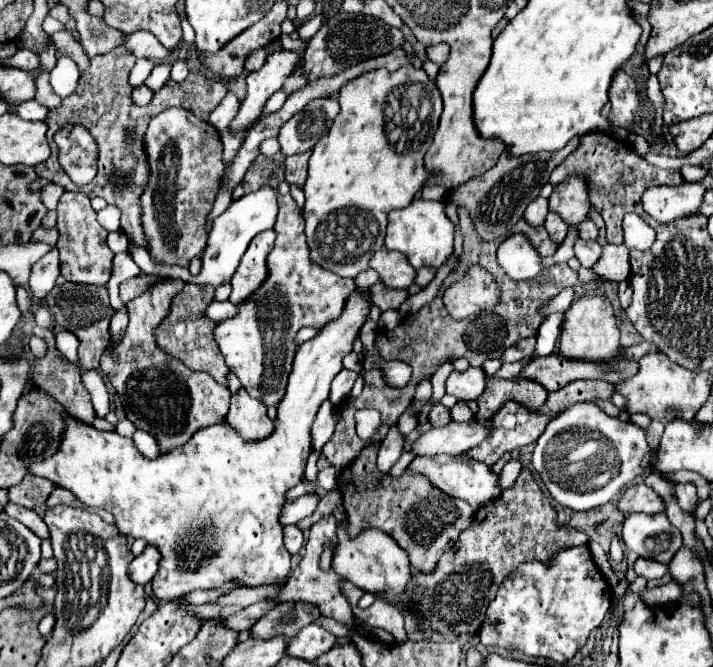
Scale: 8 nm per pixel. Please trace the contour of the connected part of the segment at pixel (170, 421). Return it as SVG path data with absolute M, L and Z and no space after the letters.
M181 279L163 281L151 287L145 295L127 303L129 325L121 343L109 350L111 341L101 357L101 371L115 387L127 419L155 437L161 453L185 445L197 429L223 425L229 411L231 391L219 385L211 375L189 371L181 361L167 355L155 339L155 329L169 315L169 305L185 282Z

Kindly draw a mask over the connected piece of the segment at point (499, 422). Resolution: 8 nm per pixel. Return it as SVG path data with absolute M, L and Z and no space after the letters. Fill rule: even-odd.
M507 401L493 417L493 431L487 439L465 455L491 467L503 453L535 443L549 421L551 417L539 413L537 409L525 409L525 405Z

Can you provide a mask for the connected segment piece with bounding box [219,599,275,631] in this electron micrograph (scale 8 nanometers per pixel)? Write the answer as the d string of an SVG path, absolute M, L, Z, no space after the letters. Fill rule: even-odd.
M263 599L263 601L257 601L257 603L251 605L251 607L241 609L239 613L235 613L235 615L229 617L229 619L219 619L219 621L223 621L225 625L229 625L229 627L235 629L235 631L243 631L243 629L253 627L253 623L257 623L257 621L267 613L267 609L271 609L271 607L275 607L275 603Z

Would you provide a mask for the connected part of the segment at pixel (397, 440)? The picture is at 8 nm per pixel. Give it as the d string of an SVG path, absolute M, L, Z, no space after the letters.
M391 425L387 437L381 441L379 457L377 457L377 467L381 471L389 471L397 463L397 459L401 457L403 445L405 445L405 435L399 431L397 425Z

